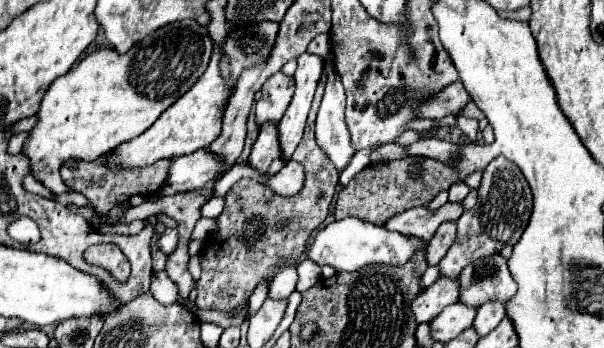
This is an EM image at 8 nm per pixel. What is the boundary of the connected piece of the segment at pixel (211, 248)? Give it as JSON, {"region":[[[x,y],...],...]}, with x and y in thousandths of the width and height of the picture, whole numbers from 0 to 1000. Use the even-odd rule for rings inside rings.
{"region":[[[536,193],[530,239],[508,339],[505,385],[495,425],[485,443],[485,460],[505,477],[508,517],[495,557],[462,563],[449,540],[422,517],[396,517],[373,563],[373,603],[359,626],[363,661],[356,661],[333,718],[333,770],[336,787],[326,805],[326,879],[356,885],[356,891],[386,891],[396,874],[409,874],[422,822],[432,805],[449,805],[459,782],[459,764],[472,753],[488,753],[502,736],[508,690],[522,655],[528,655],[545,621],[545,586],[551,575],[561,494],[555,477],[528,437],[522,414],[518,362],[525,333],[541,233],[541,201]],[[465,632],[482,632],[475,655],[459,655]]]}

